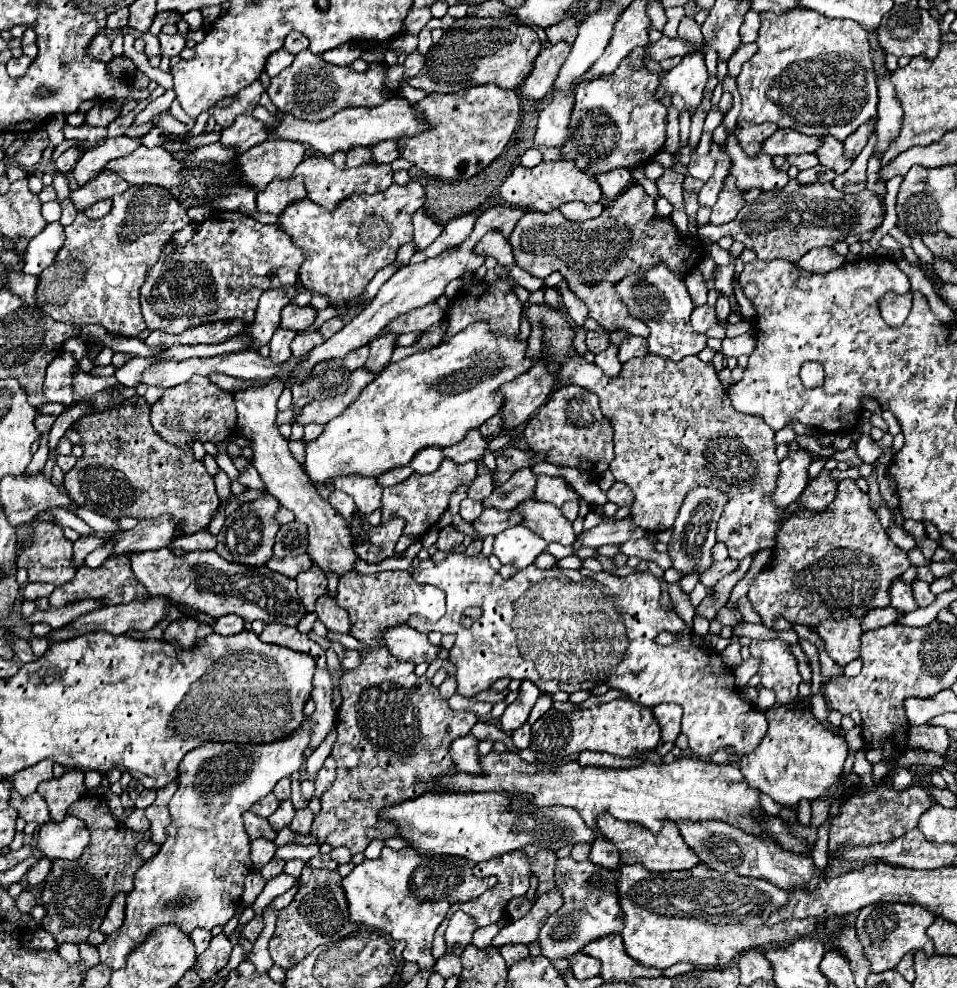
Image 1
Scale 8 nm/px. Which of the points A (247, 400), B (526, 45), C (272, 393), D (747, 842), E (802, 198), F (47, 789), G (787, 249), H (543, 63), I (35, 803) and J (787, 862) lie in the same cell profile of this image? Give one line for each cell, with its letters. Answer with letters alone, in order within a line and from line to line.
A C
B
D J
E G
F
H
I

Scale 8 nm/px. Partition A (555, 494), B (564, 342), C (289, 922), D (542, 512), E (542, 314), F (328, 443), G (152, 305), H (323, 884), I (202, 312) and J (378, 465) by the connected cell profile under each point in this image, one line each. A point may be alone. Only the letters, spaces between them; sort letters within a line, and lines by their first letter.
A
B E
C H
D
F J
G I

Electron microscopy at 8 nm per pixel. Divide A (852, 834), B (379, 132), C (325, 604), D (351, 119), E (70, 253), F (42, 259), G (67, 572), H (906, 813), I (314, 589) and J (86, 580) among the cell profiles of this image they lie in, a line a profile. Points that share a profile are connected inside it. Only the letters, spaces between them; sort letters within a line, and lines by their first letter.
A H
B D
C
E
F
G
I
J

